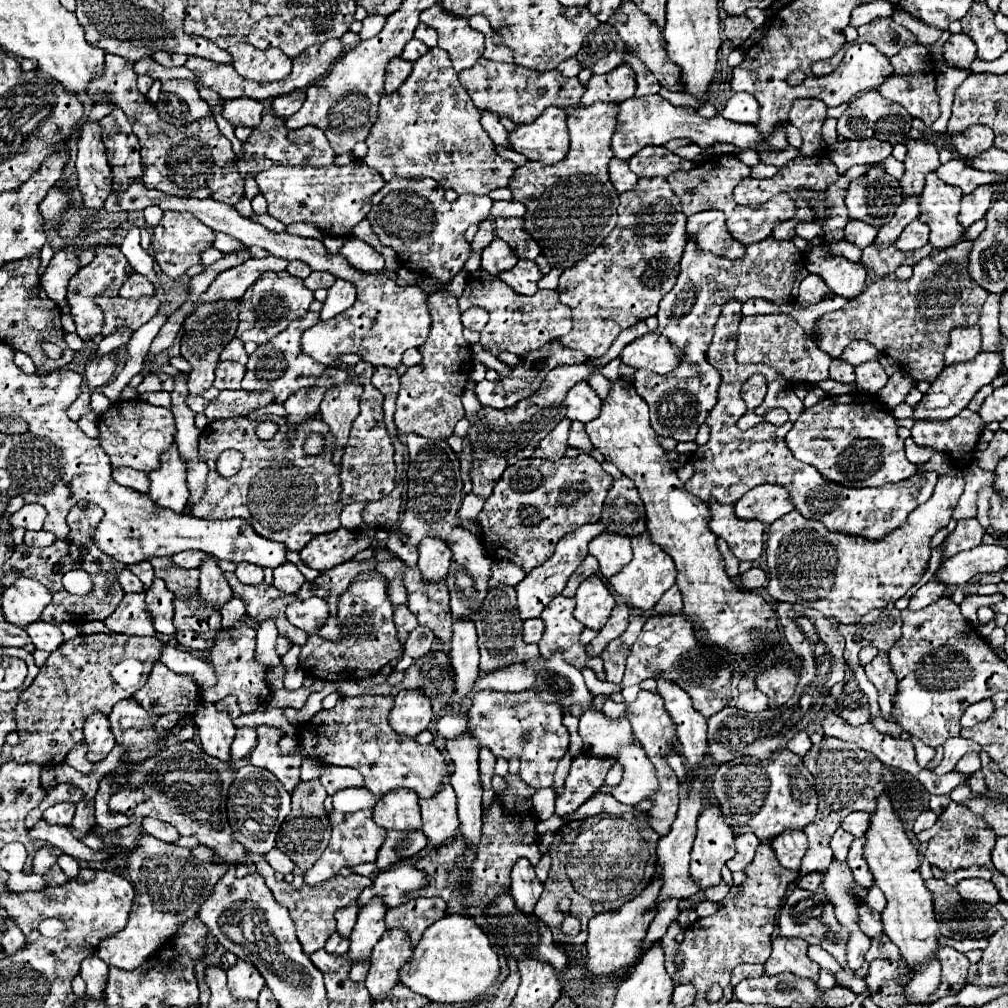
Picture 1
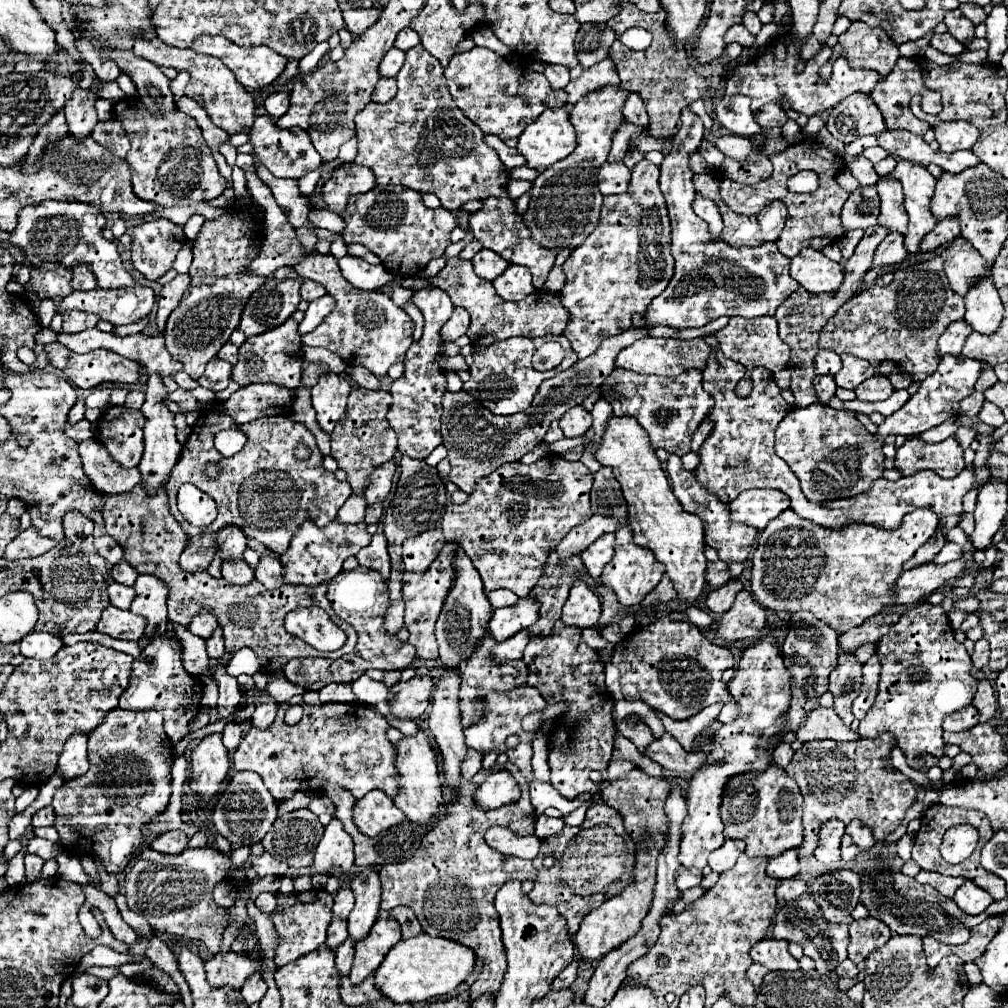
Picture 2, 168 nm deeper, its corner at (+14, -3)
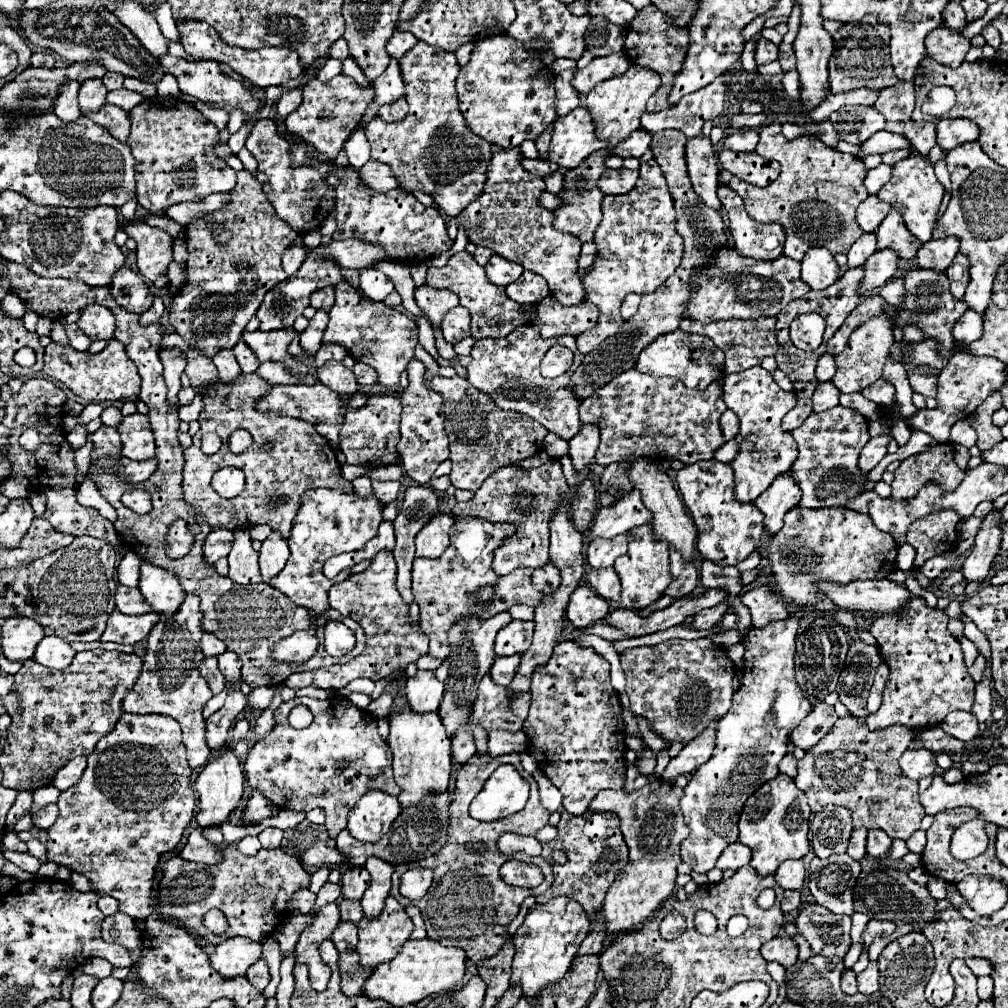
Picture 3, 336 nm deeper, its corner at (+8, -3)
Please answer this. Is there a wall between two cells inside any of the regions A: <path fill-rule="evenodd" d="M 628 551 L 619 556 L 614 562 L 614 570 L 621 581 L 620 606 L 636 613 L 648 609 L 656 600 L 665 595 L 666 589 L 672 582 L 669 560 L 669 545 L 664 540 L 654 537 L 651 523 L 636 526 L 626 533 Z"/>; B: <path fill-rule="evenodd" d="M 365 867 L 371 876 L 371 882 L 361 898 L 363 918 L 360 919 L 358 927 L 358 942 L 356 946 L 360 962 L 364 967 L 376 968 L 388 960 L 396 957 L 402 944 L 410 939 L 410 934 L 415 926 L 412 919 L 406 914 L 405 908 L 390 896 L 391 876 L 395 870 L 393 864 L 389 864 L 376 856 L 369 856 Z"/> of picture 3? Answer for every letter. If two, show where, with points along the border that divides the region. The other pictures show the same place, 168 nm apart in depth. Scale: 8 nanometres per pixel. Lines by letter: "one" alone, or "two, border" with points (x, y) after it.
A: one
B: two, border (389, 894), (385, 898), (381, 912), (376, 917), (363, 917)

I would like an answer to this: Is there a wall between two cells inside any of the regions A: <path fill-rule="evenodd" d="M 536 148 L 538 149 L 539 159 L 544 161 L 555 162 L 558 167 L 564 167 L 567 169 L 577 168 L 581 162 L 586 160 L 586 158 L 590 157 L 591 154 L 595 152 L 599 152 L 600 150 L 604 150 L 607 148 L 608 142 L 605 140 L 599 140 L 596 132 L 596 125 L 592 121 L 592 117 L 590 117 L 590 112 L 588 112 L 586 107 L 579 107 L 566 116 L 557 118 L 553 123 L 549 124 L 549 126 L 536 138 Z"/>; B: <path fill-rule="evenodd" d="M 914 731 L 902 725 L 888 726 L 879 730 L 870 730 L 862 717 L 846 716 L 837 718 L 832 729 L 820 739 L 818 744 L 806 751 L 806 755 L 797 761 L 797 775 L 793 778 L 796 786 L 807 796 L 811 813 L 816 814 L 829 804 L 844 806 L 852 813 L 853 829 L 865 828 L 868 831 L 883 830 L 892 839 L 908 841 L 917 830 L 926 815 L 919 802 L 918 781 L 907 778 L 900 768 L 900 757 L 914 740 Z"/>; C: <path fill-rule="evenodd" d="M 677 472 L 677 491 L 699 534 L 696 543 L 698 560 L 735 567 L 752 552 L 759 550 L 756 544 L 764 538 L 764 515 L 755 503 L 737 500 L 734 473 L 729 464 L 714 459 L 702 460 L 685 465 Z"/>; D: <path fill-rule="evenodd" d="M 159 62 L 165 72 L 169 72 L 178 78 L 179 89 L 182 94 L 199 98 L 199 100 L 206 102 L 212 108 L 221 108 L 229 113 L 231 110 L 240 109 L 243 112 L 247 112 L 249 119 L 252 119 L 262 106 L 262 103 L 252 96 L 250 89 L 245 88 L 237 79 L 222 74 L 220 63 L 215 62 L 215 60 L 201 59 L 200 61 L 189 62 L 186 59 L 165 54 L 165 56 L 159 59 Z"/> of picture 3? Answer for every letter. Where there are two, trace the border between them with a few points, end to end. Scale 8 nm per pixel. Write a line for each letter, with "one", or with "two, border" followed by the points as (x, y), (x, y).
A: two, border (553, 123), (548, 147), (549, 160)
B: one
C: one
D: one

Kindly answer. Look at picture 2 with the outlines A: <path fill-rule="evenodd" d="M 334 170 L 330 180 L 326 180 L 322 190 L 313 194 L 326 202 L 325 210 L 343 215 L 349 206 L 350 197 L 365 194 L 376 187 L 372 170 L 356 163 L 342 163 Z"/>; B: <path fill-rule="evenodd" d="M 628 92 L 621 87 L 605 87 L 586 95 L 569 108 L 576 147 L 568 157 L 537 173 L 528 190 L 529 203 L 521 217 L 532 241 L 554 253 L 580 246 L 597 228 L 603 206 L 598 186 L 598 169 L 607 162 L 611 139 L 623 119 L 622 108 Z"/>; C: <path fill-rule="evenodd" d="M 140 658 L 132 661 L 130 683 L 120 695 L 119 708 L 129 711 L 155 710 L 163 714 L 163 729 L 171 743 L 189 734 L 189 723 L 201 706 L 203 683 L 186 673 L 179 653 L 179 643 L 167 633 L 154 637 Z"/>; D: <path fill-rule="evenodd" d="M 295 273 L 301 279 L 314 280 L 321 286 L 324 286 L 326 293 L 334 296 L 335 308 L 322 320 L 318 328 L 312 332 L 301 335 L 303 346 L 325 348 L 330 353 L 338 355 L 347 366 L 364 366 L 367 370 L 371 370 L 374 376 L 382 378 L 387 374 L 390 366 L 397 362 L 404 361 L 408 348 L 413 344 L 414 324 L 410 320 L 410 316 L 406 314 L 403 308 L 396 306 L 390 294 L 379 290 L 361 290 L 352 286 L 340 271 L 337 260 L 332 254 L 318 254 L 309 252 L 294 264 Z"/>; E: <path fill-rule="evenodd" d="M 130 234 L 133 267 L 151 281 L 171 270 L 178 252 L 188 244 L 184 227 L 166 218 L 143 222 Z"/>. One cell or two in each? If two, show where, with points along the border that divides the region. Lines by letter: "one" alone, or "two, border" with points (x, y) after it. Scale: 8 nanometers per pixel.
A: one
B: one
C: one
D: one
E: one

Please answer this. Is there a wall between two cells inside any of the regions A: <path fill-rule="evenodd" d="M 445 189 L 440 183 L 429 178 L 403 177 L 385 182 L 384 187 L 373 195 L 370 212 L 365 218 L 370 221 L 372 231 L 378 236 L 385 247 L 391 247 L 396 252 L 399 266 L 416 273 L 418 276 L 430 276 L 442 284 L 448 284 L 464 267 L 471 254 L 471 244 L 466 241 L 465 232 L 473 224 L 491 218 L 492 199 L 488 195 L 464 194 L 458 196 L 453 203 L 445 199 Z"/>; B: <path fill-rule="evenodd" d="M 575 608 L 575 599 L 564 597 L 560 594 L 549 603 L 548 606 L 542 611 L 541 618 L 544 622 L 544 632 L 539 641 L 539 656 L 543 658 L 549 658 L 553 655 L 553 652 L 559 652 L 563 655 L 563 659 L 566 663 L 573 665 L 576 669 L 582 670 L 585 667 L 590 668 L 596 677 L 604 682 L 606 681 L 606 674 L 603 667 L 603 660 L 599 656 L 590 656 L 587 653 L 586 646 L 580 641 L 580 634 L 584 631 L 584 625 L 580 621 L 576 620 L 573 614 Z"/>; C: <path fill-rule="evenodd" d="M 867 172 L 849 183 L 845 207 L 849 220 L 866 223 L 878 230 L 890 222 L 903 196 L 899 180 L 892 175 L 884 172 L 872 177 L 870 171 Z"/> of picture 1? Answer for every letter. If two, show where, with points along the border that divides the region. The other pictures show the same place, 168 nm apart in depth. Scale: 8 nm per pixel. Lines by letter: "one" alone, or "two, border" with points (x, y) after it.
A: one
B: one
C: one

